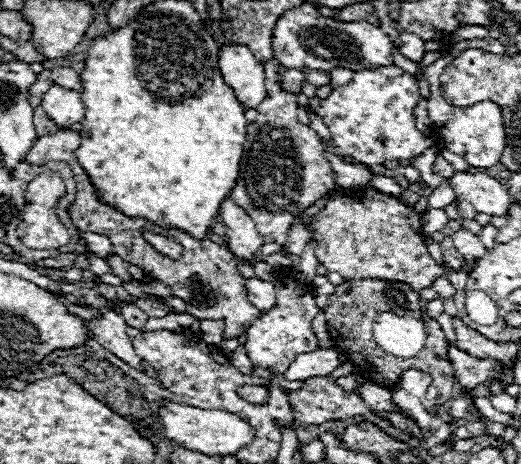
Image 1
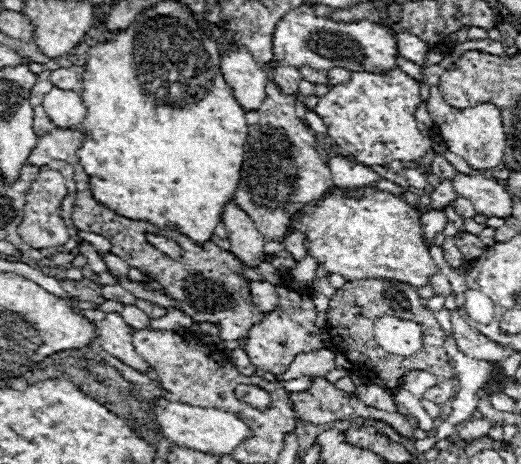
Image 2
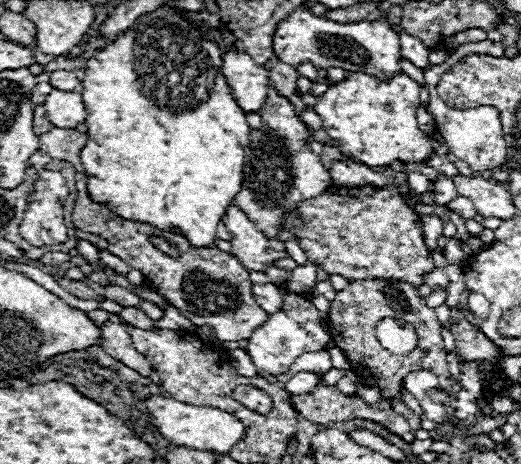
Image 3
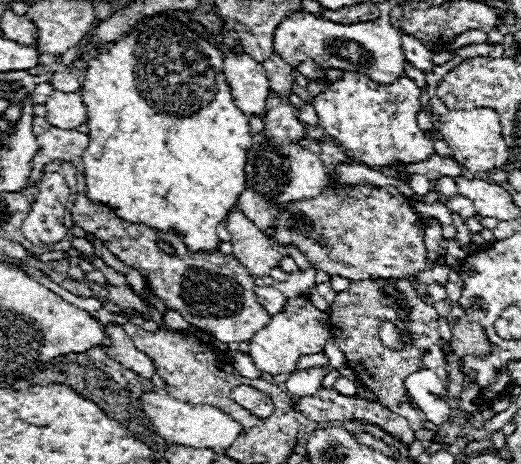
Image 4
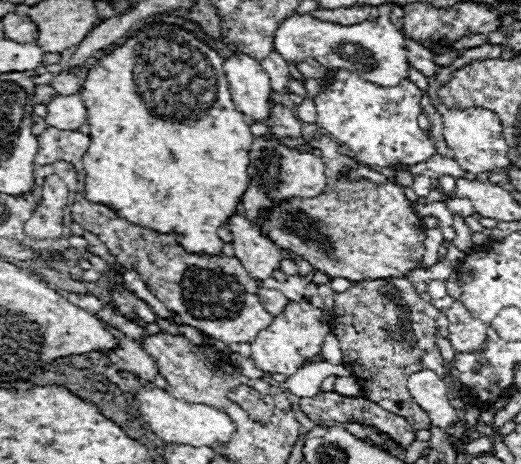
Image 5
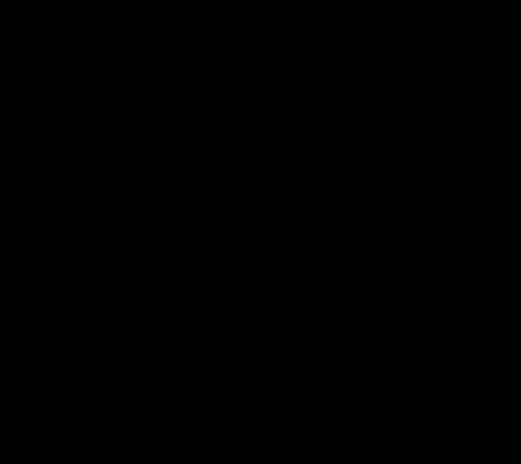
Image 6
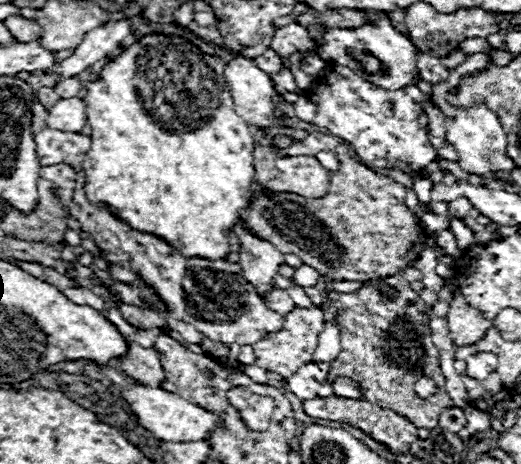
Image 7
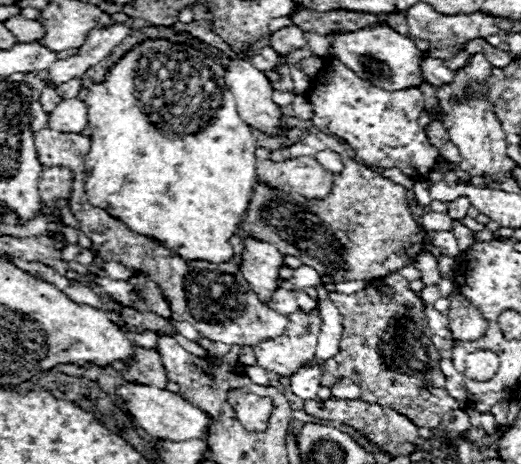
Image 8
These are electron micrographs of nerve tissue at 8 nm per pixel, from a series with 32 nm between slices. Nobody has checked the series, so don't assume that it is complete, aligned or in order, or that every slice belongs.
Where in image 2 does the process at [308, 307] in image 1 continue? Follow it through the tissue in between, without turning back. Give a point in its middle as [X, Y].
[292, 330]

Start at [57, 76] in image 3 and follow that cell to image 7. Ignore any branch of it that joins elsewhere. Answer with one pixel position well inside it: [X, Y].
[66, 89]

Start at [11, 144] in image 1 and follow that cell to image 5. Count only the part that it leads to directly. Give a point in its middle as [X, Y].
[4, 112]

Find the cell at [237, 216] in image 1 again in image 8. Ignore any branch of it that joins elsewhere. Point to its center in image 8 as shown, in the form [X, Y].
[261, 262]

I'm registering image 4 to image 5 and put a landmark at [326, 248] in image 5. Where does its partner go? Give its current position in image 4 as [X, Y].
[326, 248]

